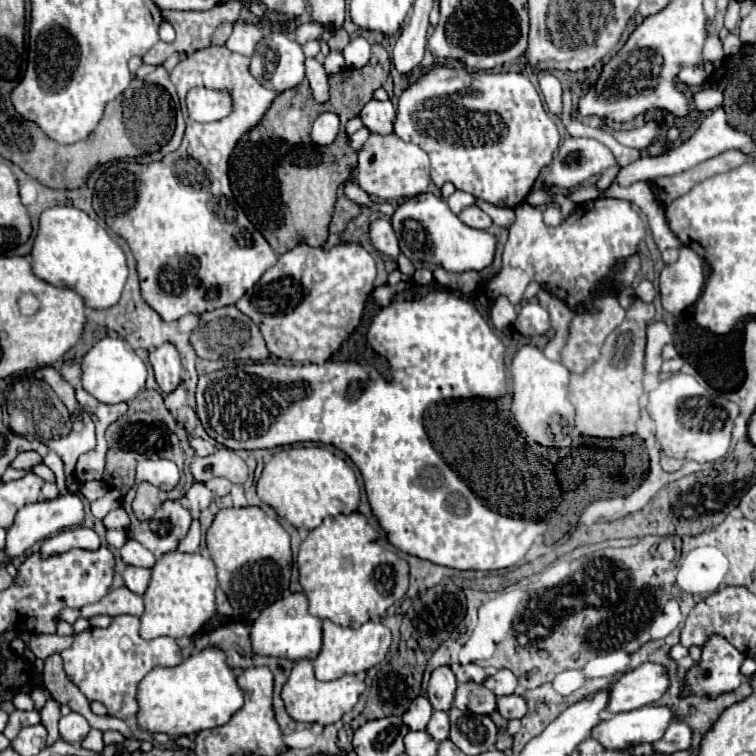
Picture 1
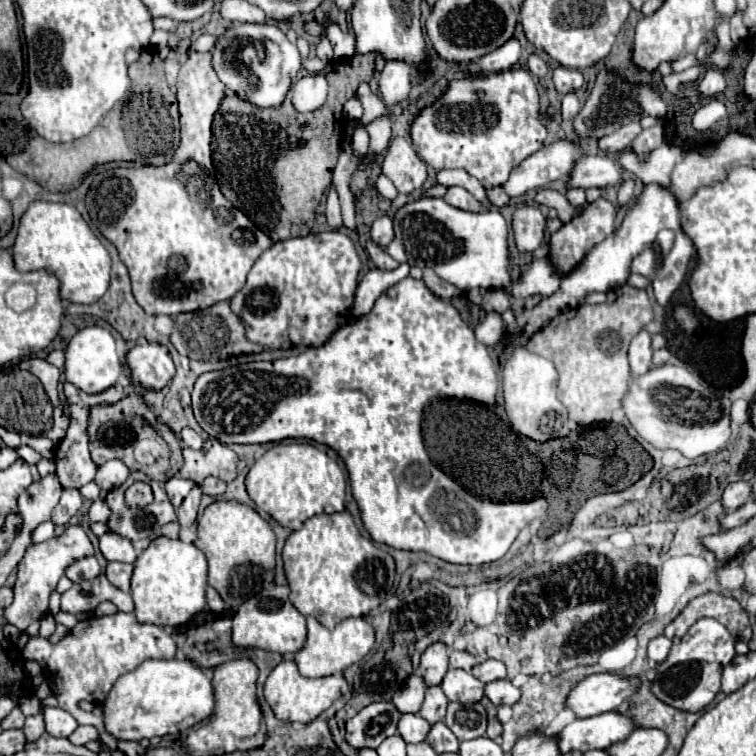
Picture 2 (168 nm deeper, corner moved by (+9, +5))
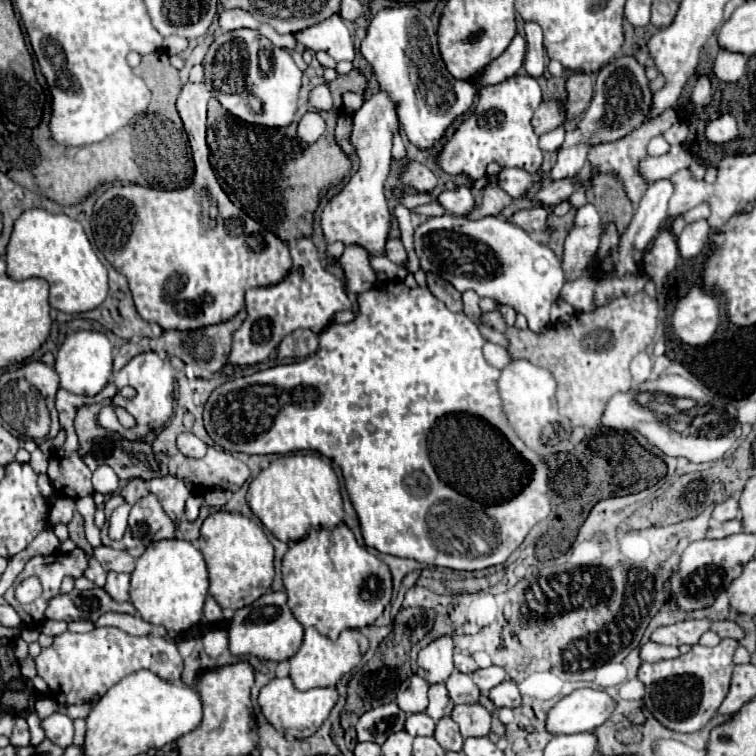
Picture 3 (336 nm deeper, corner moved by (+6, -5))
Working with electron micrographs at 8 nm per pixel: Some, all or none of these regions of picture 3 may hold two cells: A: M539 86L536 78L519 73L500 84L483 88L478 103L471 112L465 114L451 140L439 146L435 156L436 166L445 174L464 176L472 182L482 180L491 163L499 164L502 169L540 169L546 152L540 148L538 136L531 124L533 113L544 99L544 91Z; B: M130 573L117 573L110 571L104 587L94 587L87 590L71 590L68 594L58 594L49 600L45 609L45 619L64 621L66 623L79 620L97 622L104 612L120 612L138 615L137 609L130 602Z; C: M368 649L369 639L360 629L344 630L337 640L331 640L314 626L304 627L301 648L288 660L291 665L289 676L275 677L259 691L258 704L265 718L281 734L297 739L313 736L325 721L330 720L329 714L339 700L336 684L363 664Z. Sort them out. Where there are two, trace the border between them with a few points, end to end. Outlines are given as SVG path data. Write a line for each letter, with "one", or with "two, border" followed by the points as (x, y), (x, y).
A: one
B: two, border (104, 587), (116, 601), (129, 601)
C: two, border (289, 676), (292, 683), (302, 690), (326, 685), (334, 686)

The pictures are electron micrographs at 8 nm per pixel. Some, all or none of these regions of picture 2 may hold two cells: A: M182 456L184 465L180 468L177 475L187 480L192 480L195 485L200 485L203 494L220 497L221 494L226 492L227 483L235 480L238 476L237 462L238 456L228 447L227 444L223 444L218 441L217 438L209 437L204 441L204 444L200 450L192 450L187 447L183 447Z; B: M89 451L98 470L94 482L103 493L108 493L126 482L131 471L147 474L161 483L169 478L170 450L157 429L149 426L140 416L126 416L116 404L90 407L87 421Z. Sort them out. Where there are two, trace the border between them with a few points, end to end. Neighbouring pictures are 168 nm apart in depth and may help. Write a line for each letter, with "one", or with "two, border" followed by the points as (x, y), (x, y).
A: two, border (226, 483), (210, 475), (198, 484)
B: two, border (98, 466), (110, 458), (117, 458), (130, 471)

